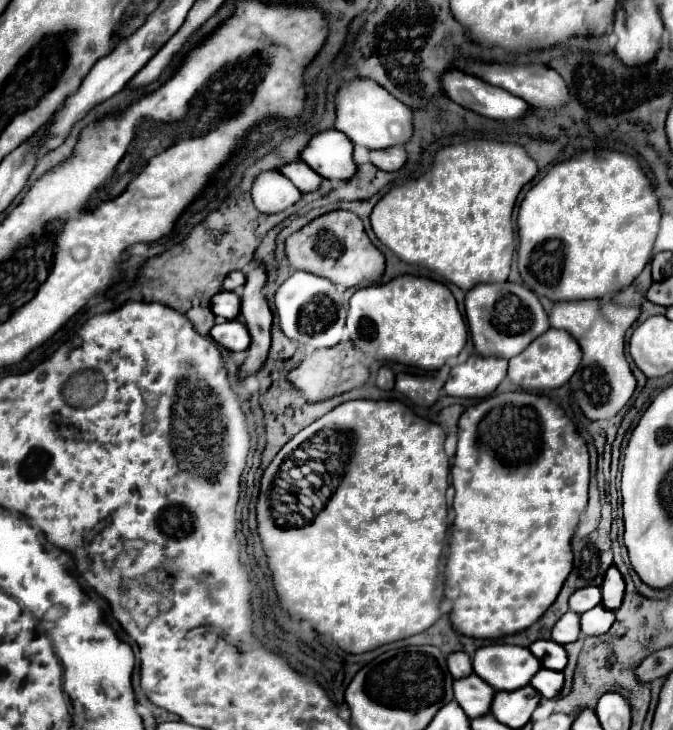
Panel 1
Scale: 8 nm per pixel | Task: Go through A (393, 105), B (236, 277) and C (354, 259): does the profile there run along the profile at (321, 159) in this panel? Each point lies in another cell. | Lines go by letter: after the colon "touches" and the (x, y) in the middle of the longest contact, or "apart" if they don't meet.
A: touches (343, 133)
B: apart
C: apart

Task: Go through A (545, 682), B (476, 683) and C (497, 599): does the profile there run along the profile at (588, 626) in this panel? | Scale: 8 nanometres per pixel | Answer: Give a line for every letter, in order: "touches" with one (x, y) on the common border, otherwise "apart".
A: apart
B: apart
C: apart

